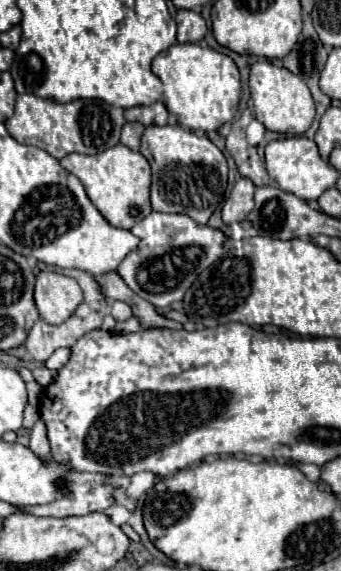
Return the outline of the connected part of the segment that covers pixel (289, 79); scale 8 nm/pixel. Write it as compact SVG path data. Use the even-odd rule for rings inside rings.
M269 61L253 63L249 73L249 89L251 89L251 99L255 103L255 117L265 125L267 131L283 135L303 135L311 127L315 119L313 97L307 85L285 67L277 67Z

